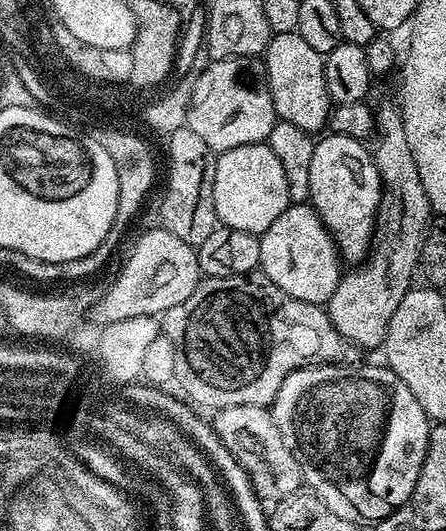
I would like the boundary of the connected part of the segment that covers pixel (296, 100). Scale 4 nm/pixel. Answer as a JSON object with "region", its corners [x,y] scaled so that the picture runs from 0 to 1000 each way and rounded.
{"region":[[[661,60],[652,64],[612,64],[594,87],[590,115],[594,121],[594,147],[621,205],[623,224],[632,230],[670,234],[670,241],[695,249],[713,249],[711,245],[720,243],[720,247],[726,247],[742,217],[742,198],[738,200],[742,156],[729,149],[733,117],[724,104],[706,98],[706,90],[697,90],[697,83],[688,83],[688,75],[679,75],[679,68],[670,68]]]}

